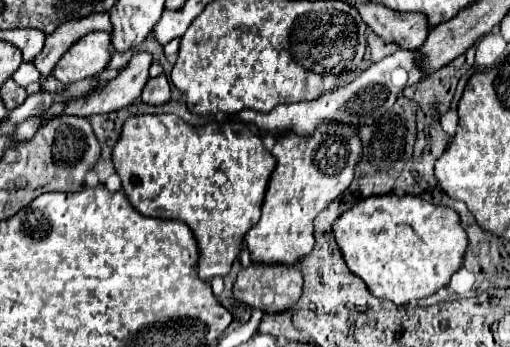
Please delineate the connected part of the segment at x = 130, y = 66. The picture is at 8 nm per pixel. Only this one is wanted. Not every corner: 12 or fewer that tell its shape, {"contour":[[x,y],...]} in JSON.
{"contour":[[138,52],[104,90],[70,102],[66,114],[90,116],[136,102],[148,82],[150,52]]}

